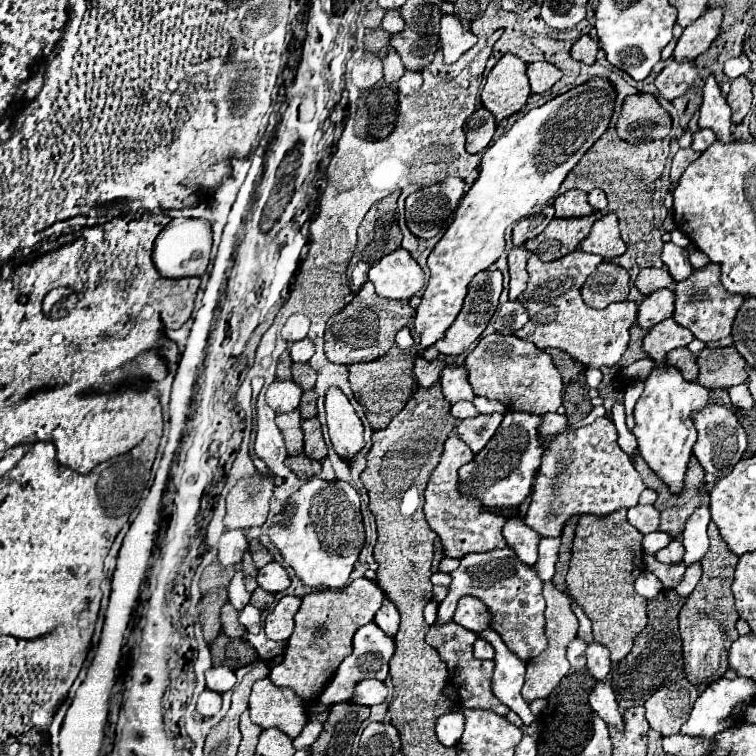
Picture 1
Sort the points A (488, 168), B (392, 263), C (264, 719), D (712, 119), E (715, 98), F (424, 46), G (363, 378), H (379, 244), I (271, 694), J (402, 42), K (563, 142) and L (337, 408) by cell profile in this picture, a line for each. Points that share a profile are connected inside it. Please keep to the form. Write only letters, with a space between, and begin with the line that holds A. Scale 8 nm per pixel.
A K
B
C I
D E
F J
G
H
L

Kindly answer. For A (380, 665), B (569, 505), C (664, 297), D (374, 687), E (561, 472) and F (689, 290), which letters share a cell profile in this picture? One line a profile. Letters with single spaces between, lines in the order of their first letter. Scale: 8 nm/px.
A
B E
C
D
F

